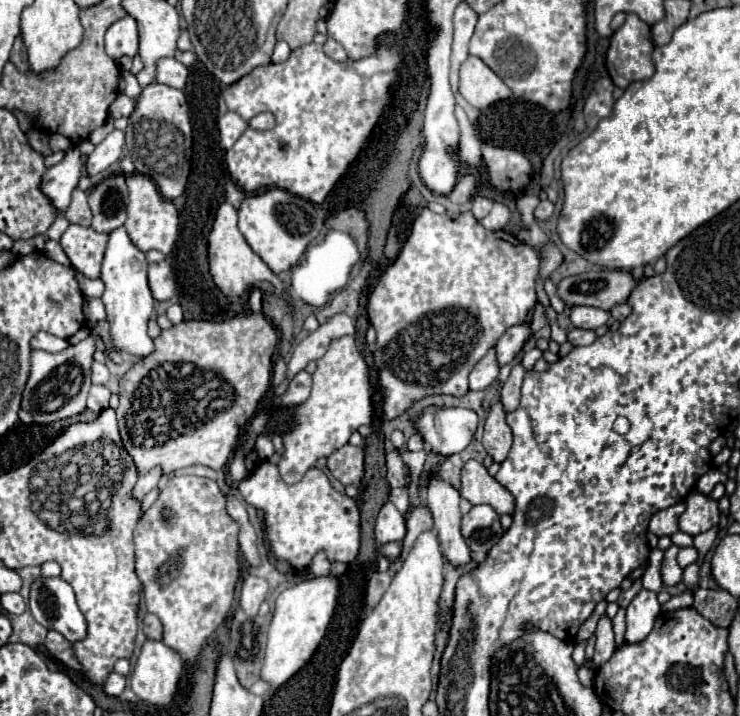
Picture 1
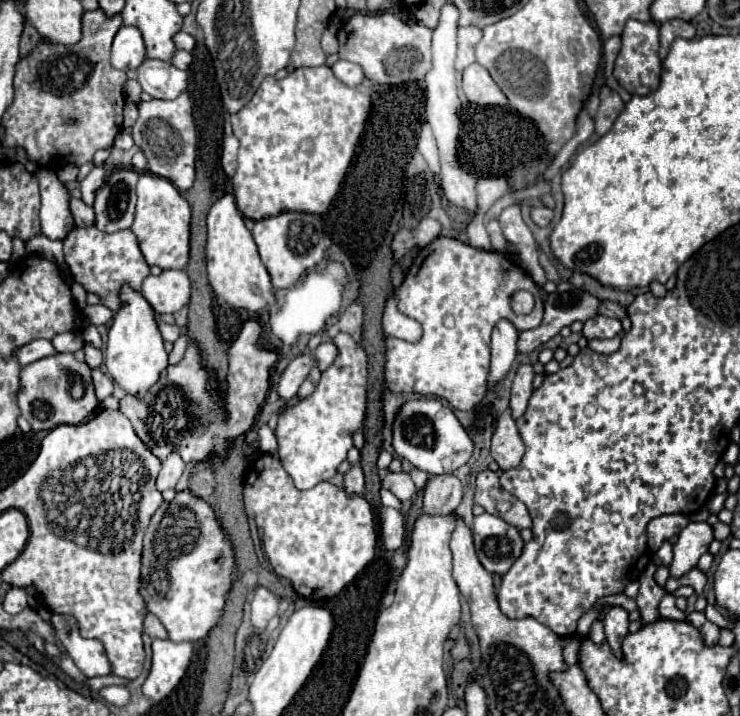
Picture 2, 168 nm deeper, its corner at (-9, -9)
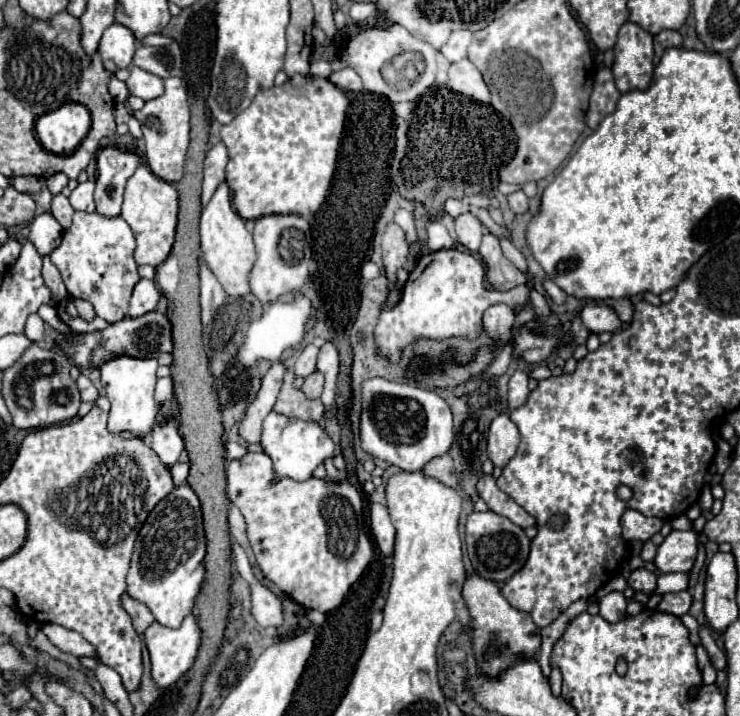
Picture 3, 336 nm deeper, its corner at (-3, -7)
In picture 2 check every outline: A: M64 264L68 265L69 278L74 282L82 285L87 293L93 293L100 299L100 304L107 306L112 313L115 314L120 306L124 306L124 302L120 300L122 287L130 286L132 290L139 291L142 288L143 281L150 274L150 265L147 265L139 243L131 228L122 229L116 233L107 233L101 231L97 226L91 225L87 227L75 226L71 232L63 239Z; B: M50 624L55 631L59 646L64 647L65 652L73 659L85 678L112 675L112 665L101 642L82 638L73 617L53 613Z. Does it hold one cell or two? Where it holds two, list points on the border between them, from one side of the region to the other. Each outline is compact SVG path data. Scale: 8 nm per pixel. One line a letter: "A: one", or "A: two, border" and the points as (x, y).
A: one
B: one

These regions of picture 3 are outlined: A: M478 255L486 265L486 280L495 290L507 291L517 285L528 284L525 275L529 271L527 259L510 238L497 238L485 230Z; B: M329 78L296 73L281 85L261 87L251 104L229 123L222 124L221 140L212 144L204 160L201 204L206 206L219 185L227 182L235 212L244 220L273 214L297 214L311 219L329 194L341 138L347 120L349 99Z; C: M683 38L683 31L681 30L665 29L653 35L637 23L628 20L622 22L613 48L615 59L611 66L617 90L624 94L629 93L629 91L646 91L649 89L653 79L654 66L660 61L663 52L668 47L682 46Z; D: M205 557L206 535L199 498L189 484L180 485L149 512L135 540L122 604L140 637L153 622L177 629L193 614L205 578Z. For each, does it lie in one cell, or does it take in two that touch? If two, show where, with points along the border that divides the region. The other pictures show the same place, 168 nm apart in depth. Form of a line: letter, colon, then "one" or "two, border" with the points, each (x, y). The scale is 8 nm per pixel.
A: two, border (498, 238), (504, 256), (524, 273)
B: two, border (220, 142), (226, 148), (228, 155), (225, 167), (226, 181)
C: two, border (654, 35), (653, 62), (655, 64)
D: two, border (126, 593), (142, 602), (156, 621)

